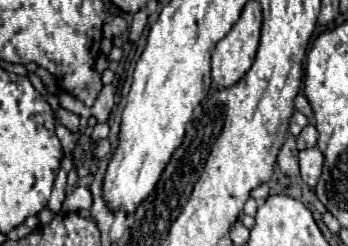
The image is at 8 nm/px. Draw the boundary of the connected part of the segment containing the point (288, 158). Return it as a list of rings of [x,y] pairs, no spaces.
[[[289,135],[279,151],[279,157],[277,157],[277,165],[279,169],[289,175],[289,177],[295,177],[299,175],[299,161],[297,161],[297,147],[295,147],[295,137]]]

